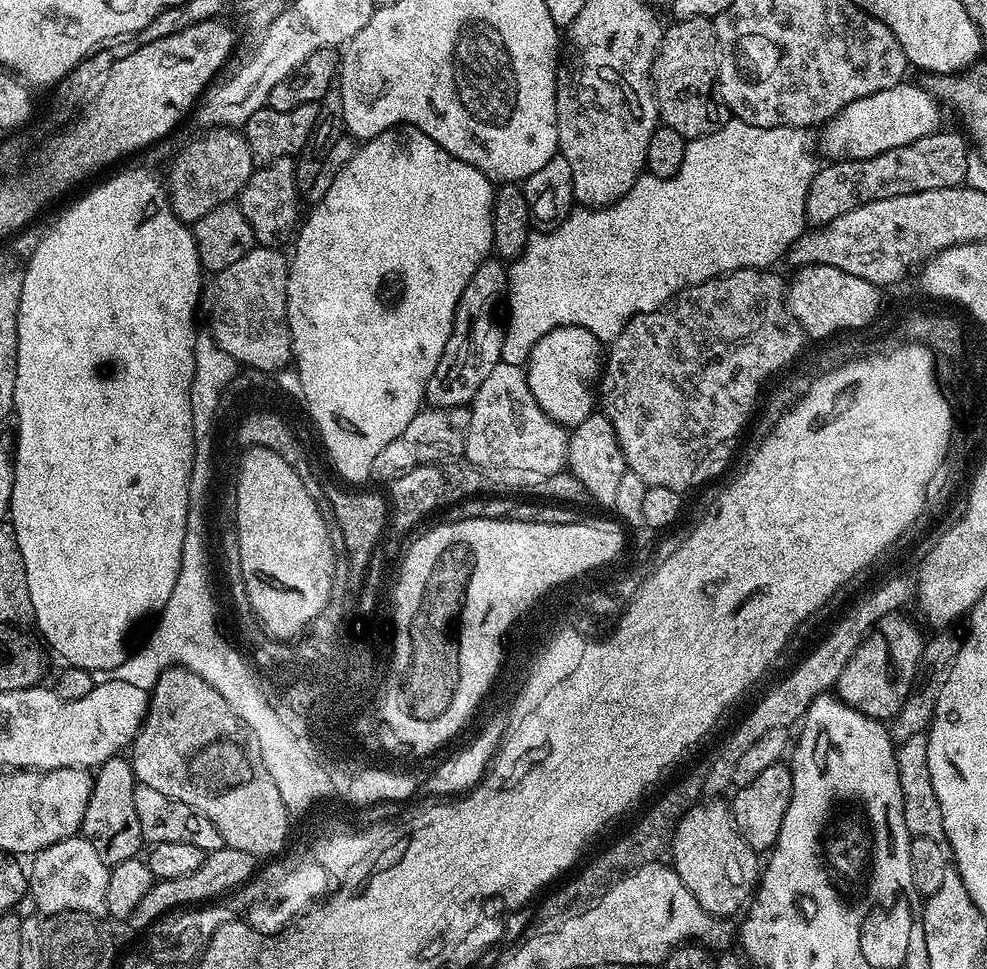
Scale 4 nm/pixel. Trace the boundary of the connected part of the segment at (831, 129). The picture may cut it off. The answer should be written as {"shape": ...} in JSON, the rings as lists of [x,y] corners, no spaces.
{"shape":[[[901,82],[890,86],[890,90],[878,90],[866,98],[858,98],[846,106],[834,118],[830,118],[819,129],[818,152],[829,161],[865,160],[898,146],[910,146],[918,138],[941,131],[940,111],[942,105],[927,88],[919,83]]]}

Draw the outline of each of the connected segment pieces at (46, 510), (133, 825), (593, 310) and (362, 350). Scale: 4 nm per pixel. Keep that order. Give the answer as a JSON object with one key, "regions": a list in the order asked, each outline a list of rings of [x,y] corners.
{"regions":[[[[132,168],[132,169],[130,169],[130,170],[129,170],[129,172],[120,172],[120,173],[118,173],[118,174],[117,174],[117,176],[112,176],[112,177],[110,177],[110,178],[109,178],[109,180],[108,180],[108,181],[106,181],[106,182],[105,182],[105,184],[100,184],[100,185],[98,185],[98,186],[97,186],[97,188],[92,188],[92,189],[90,189],[90,190],[89,190],[89,192],[88,192],[88,193],[86,193],[86,194],[85,194],[85,196],[84,196],[84,197],[82,197],[82,198],[81,198],[81,200],[76,200],[76,201],[74,201],[74,202],[73,202],[73,204],[72,204],[72,205],[70,205],[70,206],[69,206],[69,208],[68,208],[68,209],[66,209],[66,210],[65,210],[65,212],[64,212],[64,213],[62,213],[62,214],[61,214],[61,216],[60,216],[60,221],[58,221],[58,222],[57,222],[57,224],[56,224],[56,225],[54,225],[54,226],[53,226],[53,228],[52,228],[52,229],[50,229],[50,230],[49,230],[49,232],[48,232],[48,233],[46,233],[46,234],[45,234],[45,236],[44,236],[44,237],[42,237],[42,238],[41,238],[41,240],[40,240],[40,241],[38,241],[38,242],[37,242],[37,244],[36,244],[36,249],[34,249],[34,250],[33,250],[33,252],[32,252],[32,257],[30,257],[30,258],[29,258],[29,260],[28,260],[28,268],[27,268],[27,267],[25,267],[25,268],[24,268],[24,269],[23,269],[23,273],[24,273],[24,281],[23,281],[23,282],[22,282],[22,298],[21,298],[21,299],[20,299],[20,313],[19,313],[19,314],[18,314],[18,358],[17,358],[17,359],[16,359],[16,377],[15,377],[15,378],[14,378],[14,402],[13,402],[13,403],[12,403],[12,407],[13,407],[13,409],[14,409],[14,421],[15,421],[15,420],[16,420],[16,432],[15,432],[15,431],[14,431],[14,490],[13,490],[13,491],[12,491],[12,511],[11,511],[11,513],[10,513],[10,530],[11,530],[11,532],[12,532],[12,533],[13,533],[13,534],[15,534],[15,536],[16,536],[16,541],[17,541],[17,542],[18,542],[18,550],[19,550],[19,551],[20,551],[20,553],[21,553],[21,554],[22,554],[22,562],[23,562],[23,563],[24,563],[24,569],[25,569],[25,570],[26,570],[26,586],[27,586],[27,587],[28,587],[28,589],[29,589],[29,590],[30,590],[30,602],[31,602],[31,603],[32,603],[32,620],[33,620],[33,621],[34,621],[34,625],[35,625],[35,624],[36,624],[36,628],[37,628],[37,629],[36,629],[36,628],[35,628],[35,631],[36,631],[36,632],[37,632],[37,633],[39,633],[39,635],[40,635],[40,636],[41,636],[41,637],[42,637],[42,640],[43,640],[43,643],[44,643],[44,644],[45,644],[45,645],[47,645],[47,647],[48,647],[48,648],[49,648],[49,649],[51,649],[51,648],[50,648],[50,647],[52,647],[52,648],[53,648],[53,650],[54,650],[54,651],[56,651],[56,652],[57,652],[57,654],[58,654],[58,655],[60,655],[60,656],[61,656],[61,658],[62,658],[62,659],[64,659],[64,661],[63,661],[63,663],[64,663],[64,664],[65,664],[65,665],[68,665],[68,666],[71,666],[71,667],[74,667],[74,668],[85,668],[85,669],[86,669],[86,670],[87,670],[87,671],[88,671],[88,672],[90,672],[90,673],[91,673],[91,672],[93,672],[93,671],[94,671],[94,670],[106,670],[106,671],[107,671],[107,672],[109,672],[109,673],[111,673],[111,671],[112,671],[112,669],[114,669],[114,668],[117,668],[117,667],[118,667],[118,665],[119,665],[119,664],[120,664],[120,663],[122,663],[122,662],[123,662],[123,661],[124,661],[124,657],[125,657],[125,655],[126,655],[126,649],[124,649],[124,639],[126,639],[126,638],[127,638],[127,636],[128,636],[128,631],[130,631],[130,630],[131,630],[131,628],[132,628],[132,623],[134,623],[134,622],[135,622],[135,620],[140,620],[140,619],[142,619],[142,618],[143,618],[143,616],[148,616],[148,615],[150,615],[150,614],[151,614],[151,612],[152,612],[152,615],[153,615],[153,614],[156,614],[156,613],[159,613],[159,611],[160,611],[160,609],[162,609],[162,608],[164,608],[164,607],[165,607],[165,606],[166,606],[166,602],[167,602],[167,601],[168,601],[168,599],[169,599],[169,598],[170,598],[170,590],[174,590],[174,582],[178,582],[178,570],[179,570],[179,569],[180,569],[180,563],[181,563],[181,562],[182,562],[182,550],[183,550],[183,549],[184,549],[184,539],[185,539],[185,538],[186,538],[186,534],[187,534],[187,533],[188,533],[188,494],[189,494],[189,492],[191,492],[191,491],[193,491],[193,488],[194,488],[194,485],[193,485],[193,483],[192,483],[192,464],[193,464],[193,462],[195,462],[195,461],[196,461],[196,435],[195,435],[195,434],[194,434],[194,422],[193,422],[193,421],[192,421],[192,383],[193,383],[193,382],[194,382],[194,370],[195,370],[195,369],[196,369],[196,367],[195,367],[195,366],[194,366],[194,346],[195,346],[195,345],[196,345],[196,338],[197,338],[197,335],[198,335],[198,329],[196,329],[196,308],[197,308],[197,312],[198,312],[198,305],[199,305],[199,304],[200,304],[200,303],[201,303],[201,300],[202,300],[202,280],[201,280],[201,284],[200,284],[200,276],[201,276],[201,277],[202,277],[202,269],[201,269],[201,267],[200,267],[200,259],[199,259],[199,258],[198,258],[198,246],[197,246],[197,245],[196,245],[196,240],[195,240],[195,238],[193,238],[193,236],[192,236],[192,229],[191,229],[191,227],[189,227],[189,225],[188,225],[188,224],[187,224],[187,223],[185,223],[185,221],[182,221],[182,220],[180,220],[180,219],[179,219],[179,218],[177,218],[177,217],[176,217],[176,215],[175,215],[175,214],[174,214],[174,210],[173,210],[173,209],[172,209],[172,201],[171,201],[171,200],[169,200],[169,198],[168,198],[168,194],[167,194],[167,191],[166,191],[166,188],[165,188],[165,185],[164,185],[164,184],[163,184],[163,183],[162,183],[162,180],[161,180],[161,177],[160,177],[160,180],[159,180],[159,178],[158,178],[158,177],[156,177],[156,176],[155,176],[155,174],[154,174],[154,173],[152,173],[152,172],[147,172],[147,170],[146,170],[146,169],[144,169],[144,168]]],[[[117,754],[110,757],[104,764],[95,769],[90,802],[86,806],[82,825],[82,835],[85,840],[90,842],[90,846],[94,846],[98,858],[102,858],[102,862],[106,865],[111,866],[118,862],[134,860],[141,855],[140,844],[143,845],[145,839],[142,834],[142,826],[138,826],[138,814],[134,811],[134,790],[137,787],[136,771],[132,769],[131,759],[125,758],[123,755]]],[[[735,118],[725,119],[714,134],[699,136],[697,140],[689,140],[686,146],[686,158],[682,158],[682,166],[678,174],[670,178],[658,178],[641,174],[630,186],[630,190],[622,198],[618,198],[607,208],[577,207],[571,216],[567,216],[557,228],[536,230],[529,235],[522,254],[507,265],[508,295],[506,297],[506,323],[504,324],[504,341],[502,342],[501,361],[506,364],[527,365],[530,350],[550,330],[558,326],[582,326],[590,330],[602,342],[616,340],[632,320],[633,316],[643,312],[655,312],[656,309],[668,303],[676,293],[692,284],[701,284],[715,276],[725,276],[739,268],[773,267],[776,259],[783,257],[792,244],[806,230],[806,200],[808,187],[814,182],[818,171],[817,153],[814,151],[814,140],[802,128],[763,128],[750,126],[750,122],[742,122]]],[[[401,126],[391,128],[382,134],[378,134],[373,140],[363,141],[357,147],[356,153],[346,166],[342,167],[341,172],[334,178],[333,185],[330,190],[326,191],[325,196],[315,201],[314,209],[308,216],[308,221],[299,225],[298,231],[294,236],[294,245],[296,249],[290,252],[290,263],[288,265],[288,285],[286,286],[286,310],[288,311],[288,329],[292,335],[292,359],[294,361],[294,371],[296,376],[302,382],[302,403],[308,407],[308,412],[312,415],[312,420],[316,423],[316,428],[320,431],[320,440],[324,443],[324,448],[328,451],[328,456],[332,459],[332,464],[336,467],[336,472],[341,476],[341,481],[347,482],[352,486],[360,486],[365,479],[371,477],[372,467],[374,466],[374,458],[385,448],[390,442],[401,439],[406,430],[406,426],[410,426],[410,418],[414,418],[420,413],[422,405],[425,403],[424,395],[426,394],[426,386],[430,382],[430,378],[434,374],[434,370],[438,366],[438,362],[442,358],[442,354],[446,350],[446,342],[452,333],[452,320],[456,317],[456,304],[460,300],[462,290],[466,290],[466,282],[470,282],[470,278],[474,278],[474,270],[478,270],[478,266],[482,266],[482,262],[489,259],[490,253],[493,251],[492,246],[492,205],[494,203],[494,184],[488,177],[484,176],[474,166],[470,166],[466,162],[462,162],[458,158],[454,158],[442,146],[438,146],[438,142],[434,142],[434,138],[430,138],[426,134],[422,134],[422,130],[411,126]]]]}

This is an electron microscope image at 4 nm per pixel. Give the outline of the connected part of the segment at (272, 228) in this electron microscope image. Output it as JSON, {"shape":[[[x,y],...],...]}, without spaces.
{"shape":[[[283,156],[269,164],[259,165],[253,171],[252,177],[246,182],[246,186],[241,190],[238,203],[242,214],[246,214],[246,222],[250,222],[250,230],[254,234],[256,244],[261,248],[283,249],[284,243],[293,239],[298,228],[296,215],[300,212],[301,189],[296,186],[296,160],[291,156]]]}

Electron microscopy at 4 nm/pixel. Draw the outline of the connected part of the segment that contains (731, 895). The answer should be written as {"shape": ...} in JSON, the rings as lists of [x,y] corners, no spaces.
{"shape":[[[704,803],[689,808],[678,822],[670,849],[670,864],[676,869],[678,878],[682,878],[686,890],[694,894],[702,910],[711,916],[732,918],[740,907],[741,911],[749,903],[757,887],[762,864],[756,861],[756,849],[750,847],[737,830],[731,807],[727,803]]]}

